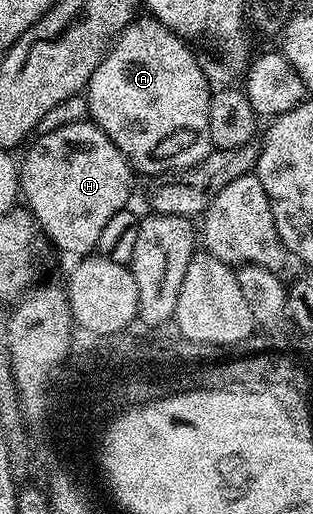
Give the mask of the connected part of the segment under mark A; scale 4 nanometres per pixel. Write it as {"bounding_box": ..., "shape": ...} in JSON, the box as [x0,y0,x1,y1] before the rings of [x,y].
{"bounding_box":[85,16,213,175],"shape":[[[140,16],[120,31],[87,84],[85,96],[90,120],[113,139],[140,174],[158,175],[188,169],[190,165],[201,163],[213,148],[209,135],[209,103],[213,89],[207,86],[207,77],[187,45],[190,44],[184,38],[154,17]]]}

